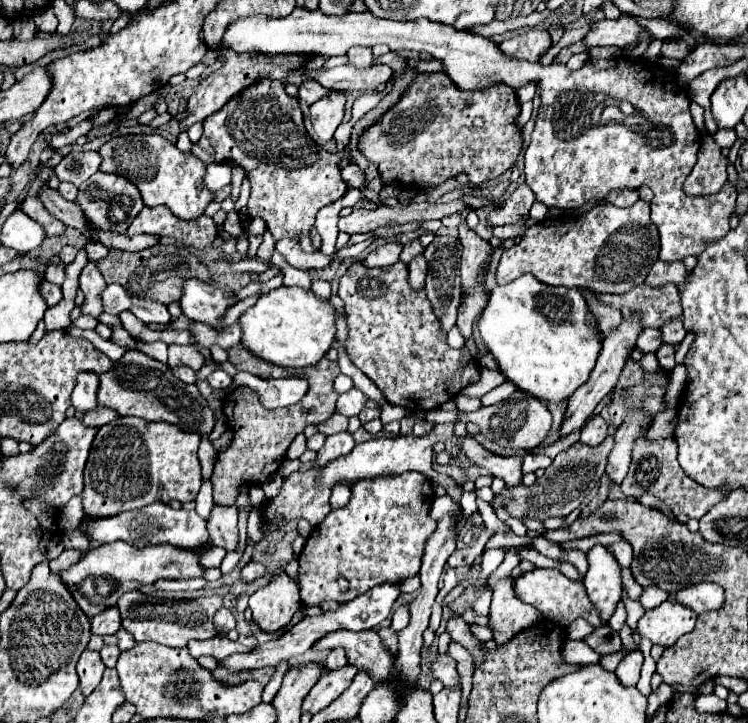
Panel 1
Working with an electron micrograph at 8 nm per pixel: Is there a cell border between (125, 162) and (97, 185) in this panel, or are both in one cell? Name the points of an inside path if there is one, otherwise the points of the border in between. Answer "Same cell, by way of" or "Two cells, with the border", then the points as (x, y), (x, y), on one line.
Two cells, with the border (100, 170), (105, 173), (126, 177), (126, 180), (135, 184), (139, 188), (146, 206)

